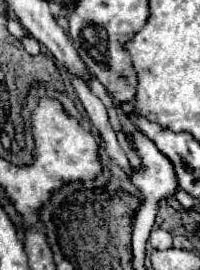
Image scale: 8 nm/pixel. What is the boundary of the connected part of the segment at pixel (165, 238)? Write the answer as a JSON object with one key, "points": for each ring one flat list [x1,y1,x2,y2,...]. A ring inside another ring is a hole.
{"points":[[154,230,148,240,152,246,172,246,172,236,166,230]]}

